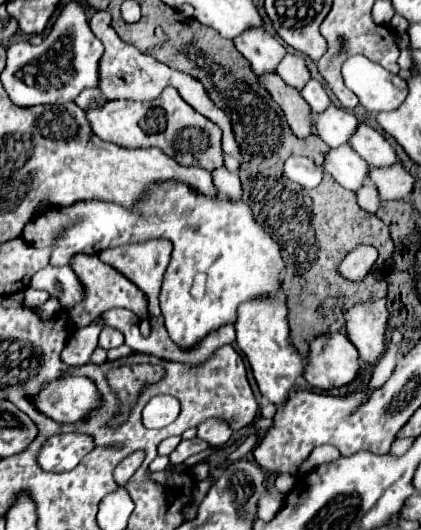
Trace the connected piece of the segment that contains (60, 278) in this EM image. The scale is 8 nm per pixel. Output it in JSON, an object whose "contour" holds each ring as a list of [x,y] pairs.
{"contour":[[[47,265],[45,269],[37,271],[31,277],[29,287],[45,289],[45,291],[49,291],[49,295],[59,297],[63,309],[70,309],[83,299],[83,287],[77,281],[77,277],[69,265],[63,265],[63,267]]]}

